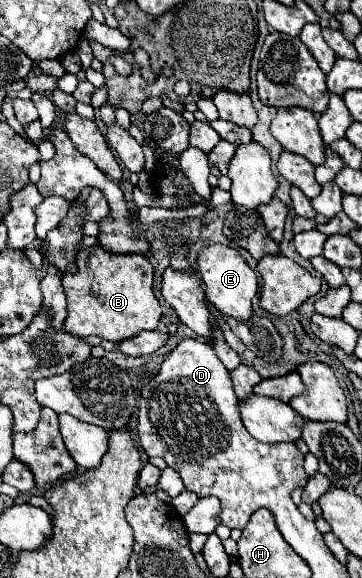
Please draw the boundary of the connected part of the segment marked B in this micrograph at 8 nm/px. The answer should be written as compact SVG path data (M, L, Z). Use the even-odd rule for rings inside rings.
M90 247L86 261L76 257L78 271L62 277L68 299L64 331L76 337L98 335L106 341L126 341L140 331L154 331L160 323L162 307L152 293L152 265L144 255L114 255L102 247Z

